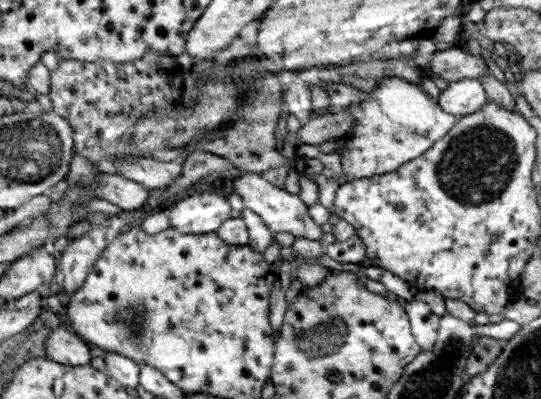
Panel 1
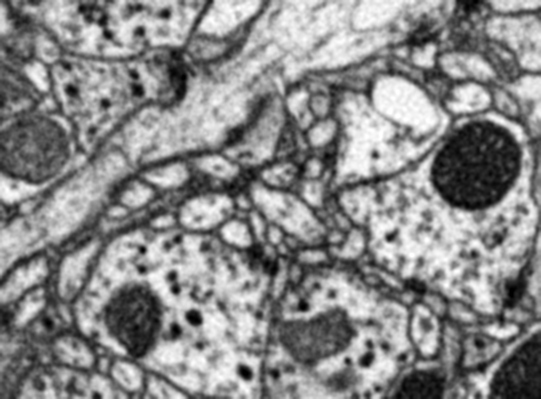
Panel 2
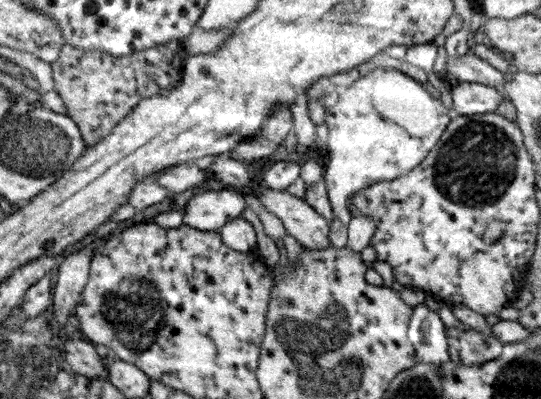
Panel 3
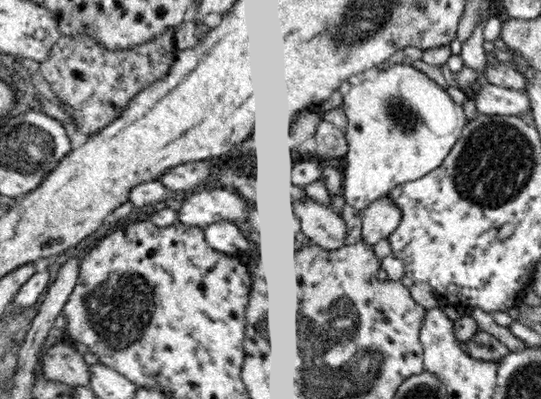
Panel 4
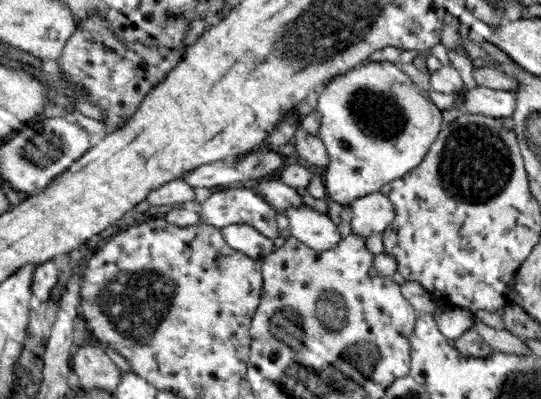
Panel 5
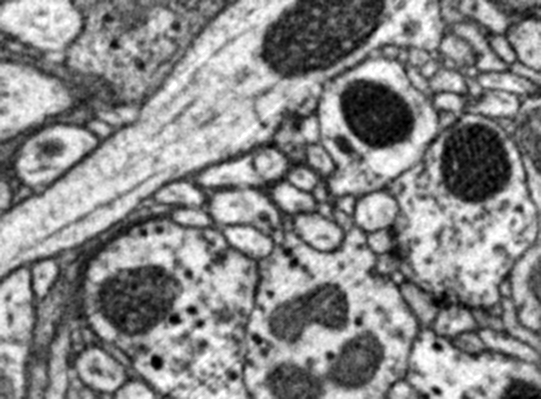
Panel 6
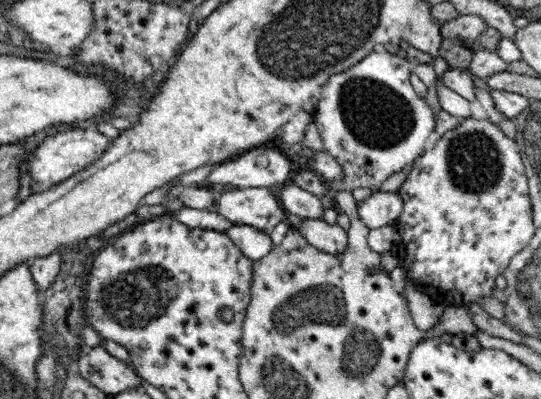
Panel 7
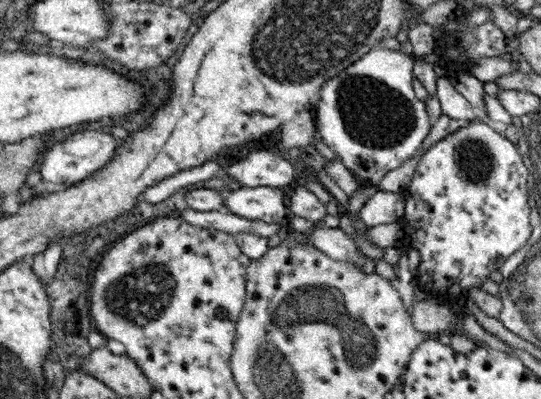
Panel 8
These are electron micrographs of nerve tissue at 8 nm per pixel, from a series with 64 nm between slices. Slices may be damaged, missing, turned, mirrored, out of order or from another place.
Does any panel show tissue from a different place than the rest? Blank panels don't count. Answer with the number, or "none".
none

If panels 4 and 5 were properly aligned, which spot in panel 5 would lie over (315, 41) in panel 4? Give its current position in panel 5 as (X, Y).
(294, 41)

